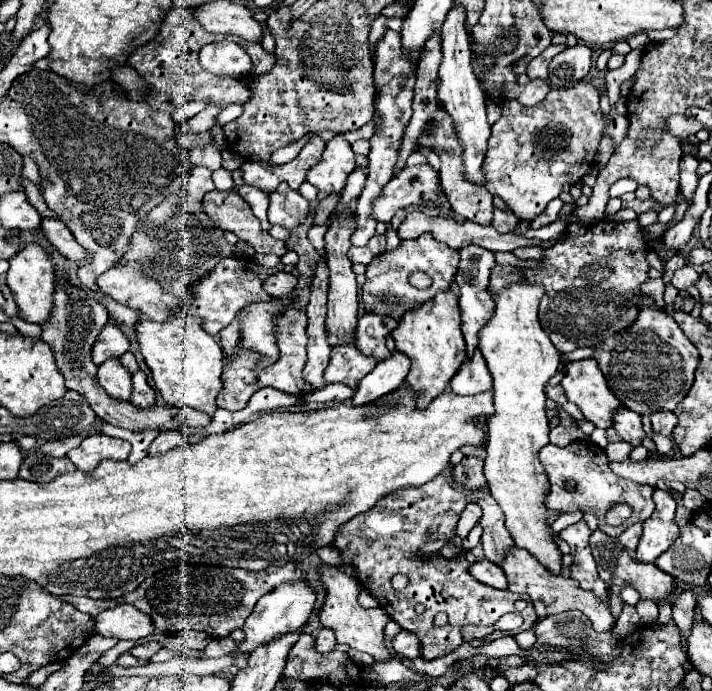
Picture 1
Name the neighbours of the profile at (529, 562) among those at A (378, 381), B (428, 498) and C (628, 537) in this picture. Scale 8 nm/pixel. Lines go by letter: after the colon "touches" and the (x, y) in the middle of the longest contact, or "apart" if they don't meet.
A: apart
B: touches (516, 592)
C: apart

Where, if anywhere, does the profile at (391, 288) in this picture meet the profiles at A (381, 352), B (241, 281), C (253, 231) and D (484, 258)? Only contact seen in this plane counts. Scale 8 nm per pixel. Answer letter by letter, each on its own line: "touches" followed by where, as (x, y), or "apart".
A: touches (391, 316)
B: apart
C: apart
D: touches (458, 264)

